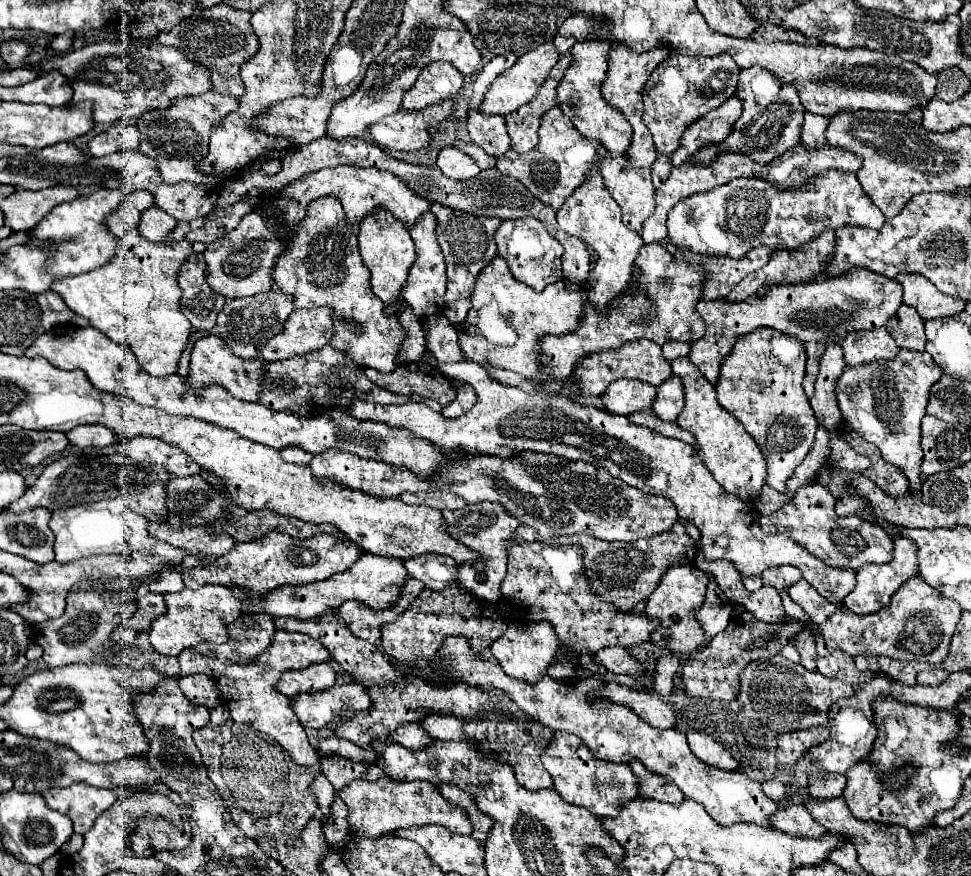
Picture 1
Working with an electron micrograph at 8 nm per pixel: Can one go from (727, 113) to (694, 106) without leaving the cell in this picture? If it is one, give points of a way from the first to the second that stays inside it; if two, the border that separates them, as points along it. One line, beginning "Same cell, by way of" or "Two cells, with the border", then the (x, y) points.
Two cells, with the border (671, 156), (680, 147), (681, 137), (693, 123), (696, 123), (701, 117), (708, 115), (711, 111), (717, 110), (729, 97), (736, 94)

